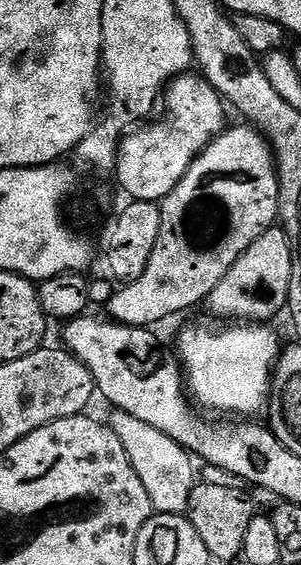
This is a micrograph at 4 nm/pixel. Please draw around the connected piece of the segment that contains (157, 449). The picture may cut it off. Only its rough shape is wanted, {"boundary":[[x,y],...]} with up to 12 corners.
{"boundary":[[117,409],[120,437],[155,512],[185,514],[196,485],[190,453]]}

